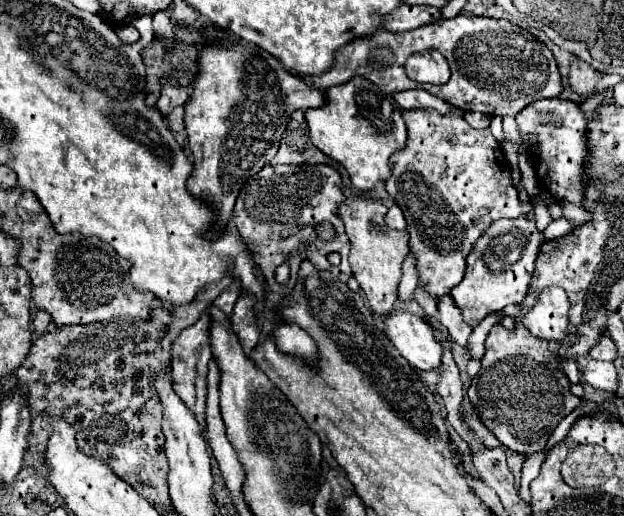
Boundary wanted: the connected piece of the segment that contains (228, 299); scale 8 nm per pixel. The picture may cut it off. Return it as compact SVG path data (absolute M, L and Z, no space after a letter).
M233 282L231 286L229 286L229 290L227 292L223 292L219 298L215 298L213 300L213 306L215 308L219 308L219 310L223 310L225 312L225 316L231 316L231 312L233 312L233 306L235 306L235 300L239 298L239 284L237 282Z

